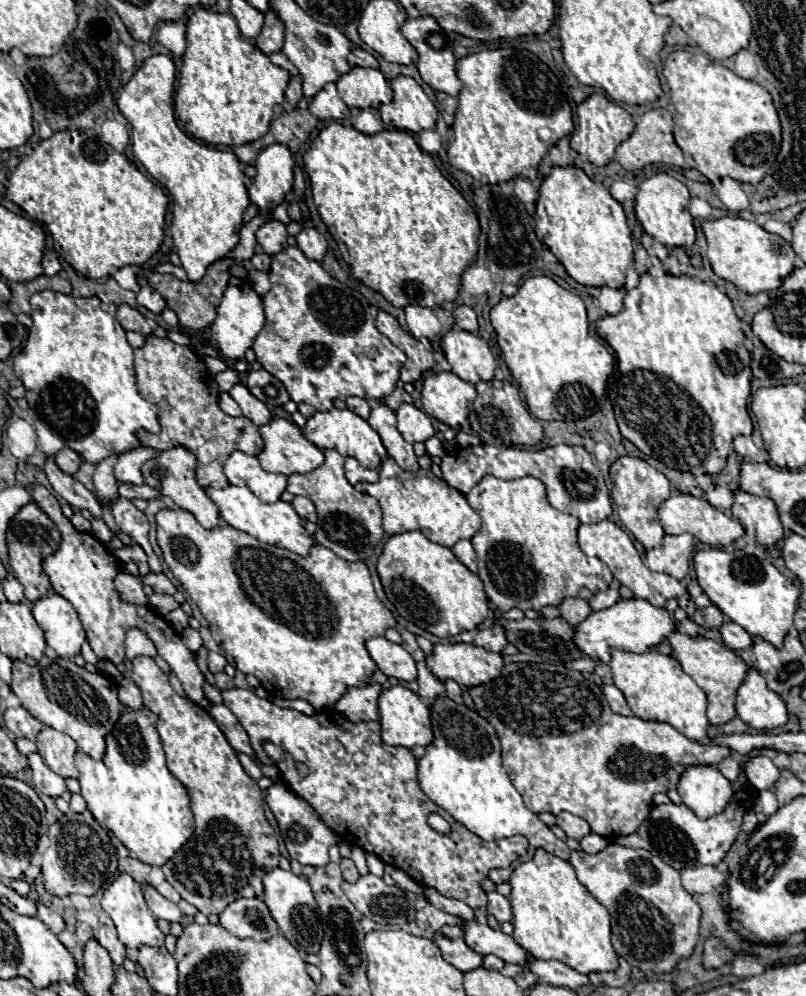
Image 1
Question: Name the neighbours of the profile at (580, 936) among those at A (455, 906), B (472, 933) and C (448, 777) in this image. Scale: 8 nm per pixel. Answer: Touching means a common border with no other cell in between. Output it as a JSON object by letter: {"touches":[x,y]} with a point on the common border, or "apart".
{"A":"apart","B":{"touches":[520,945]},"C":{"touches":[550,853]}}

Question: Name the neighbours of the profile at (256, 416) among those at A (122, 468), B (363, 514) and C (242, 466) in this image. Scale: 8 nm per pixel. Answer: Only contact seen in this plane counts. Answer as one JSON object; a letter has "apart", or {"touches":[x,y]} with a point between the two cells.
{"A":"apart","B":"apart","C":"apart"}

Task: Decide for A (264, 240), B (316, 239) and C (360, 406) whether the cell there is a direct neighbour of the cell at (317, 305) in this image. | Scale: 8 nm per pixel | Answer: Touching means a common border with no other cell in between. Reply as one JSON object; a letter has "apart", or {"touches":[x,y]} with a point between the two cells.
{"A":{"touches":[279,251]},"B":{"touches":[306,255]},"C":{"touches":[358,397]}}

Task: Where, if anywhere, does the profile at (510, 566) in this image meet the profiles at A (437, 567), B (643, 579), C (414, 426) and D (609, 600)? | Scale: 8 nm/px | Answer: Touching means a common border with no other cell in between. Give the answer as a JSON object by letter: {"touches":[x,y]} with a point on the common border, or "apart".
{"A":{"touches":[484,590]},"B":{"touches":[592,556]},"C":"apart","D":{"touches":[599,591]}}

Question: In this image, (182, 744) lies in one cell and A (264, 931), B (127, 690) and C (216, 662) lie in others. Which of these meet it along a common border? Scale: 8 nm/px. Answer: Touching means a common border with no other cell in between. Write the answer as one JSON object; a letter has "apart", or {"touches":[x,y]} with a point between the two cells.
{"A":{"touches":[237,899]},"B":{"touches":[138,688]},"C":"apart"}

